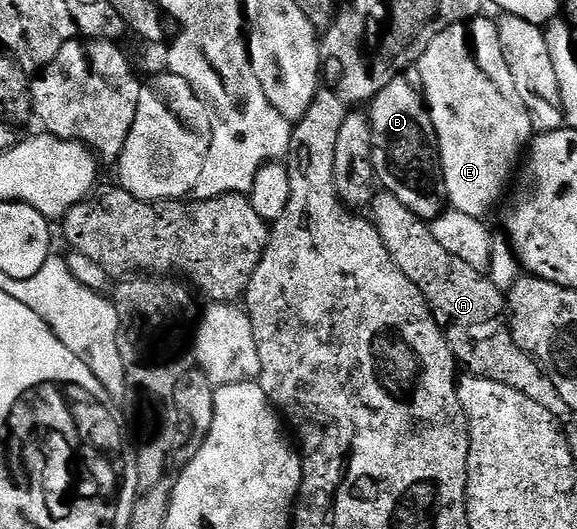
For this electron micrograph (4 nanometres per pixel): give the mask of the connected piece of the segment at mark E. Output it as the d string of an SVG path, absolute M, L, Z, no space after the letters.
M477 17L467 25L448 25L437 30L433 34L436 36L429 41L428 48L420 55L420 79L418 78L438 144L438 166L442 172L442 187L446 192L447 202L451 210L461 211L475 219L484 217L499 201L504 186L507 183L509 186L517 170L517 160L525 154L534 135L528 112L509 92L508 96L500 88L499 81L491 75L496 66L499 68L503 64L504 54L500 49L496 23L484 18Z

